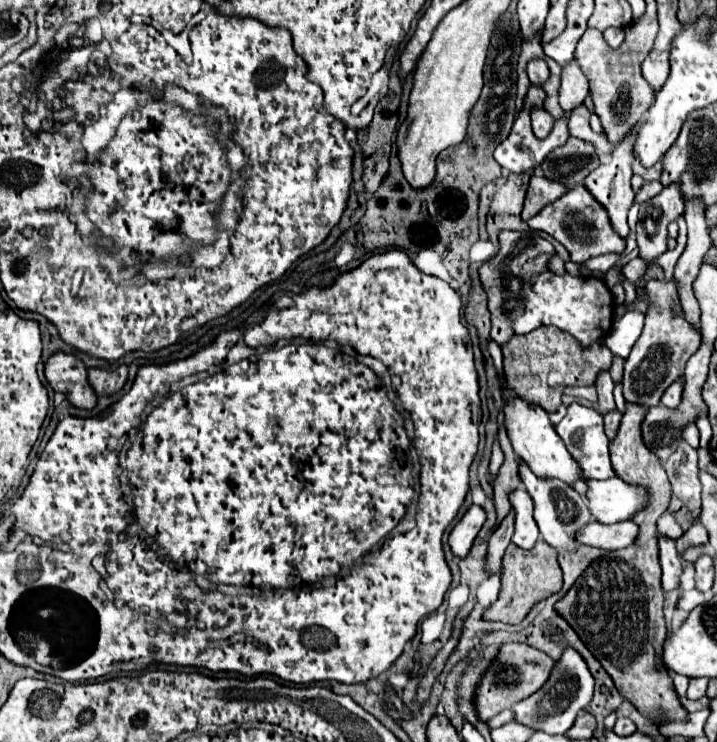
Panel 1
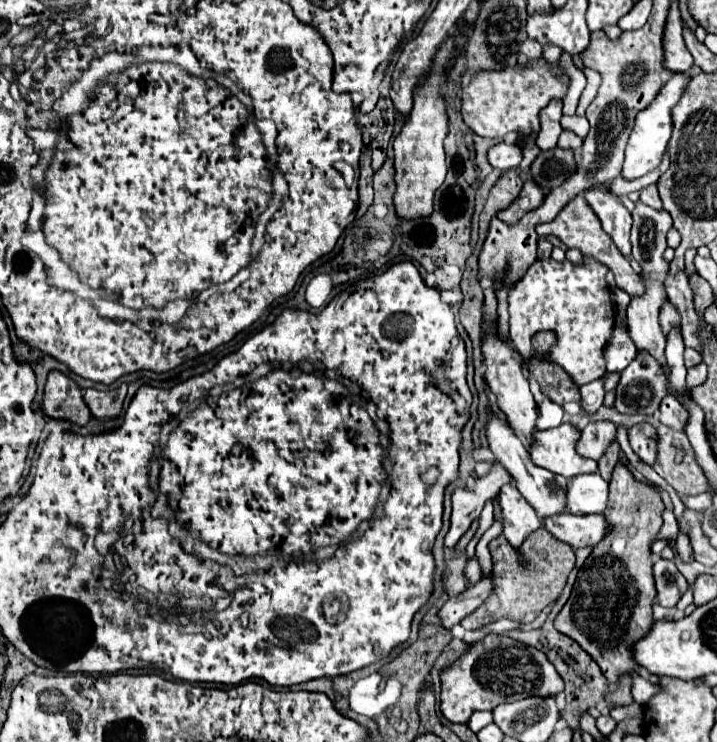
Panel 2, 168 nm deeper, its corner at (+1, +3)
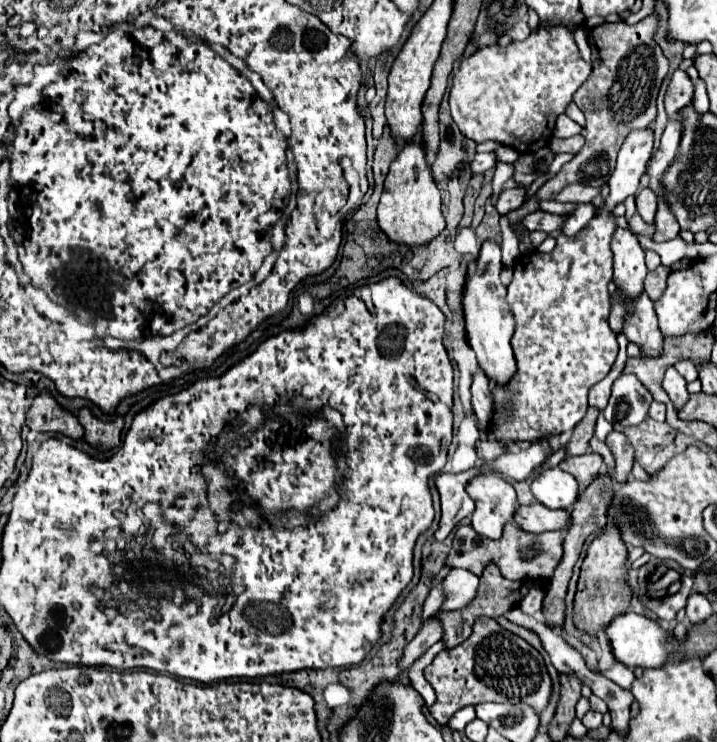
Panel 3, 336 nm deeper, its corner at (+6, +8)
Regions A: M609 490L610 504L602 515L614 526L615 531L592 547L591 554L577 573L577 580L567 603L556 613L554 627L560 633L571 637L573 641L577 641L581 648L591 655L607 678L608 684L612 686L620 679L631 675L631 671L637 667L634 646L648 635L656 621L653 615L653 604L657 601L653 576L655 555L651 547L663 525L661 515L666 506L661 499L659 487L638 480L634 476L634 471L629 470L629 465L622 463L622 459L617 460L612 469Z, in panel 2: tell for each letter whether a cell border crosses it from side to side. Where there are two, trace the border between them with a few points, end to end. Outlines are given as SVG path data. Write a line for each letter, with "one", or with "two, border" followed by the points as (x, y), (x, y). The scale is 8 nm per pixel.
A: one

